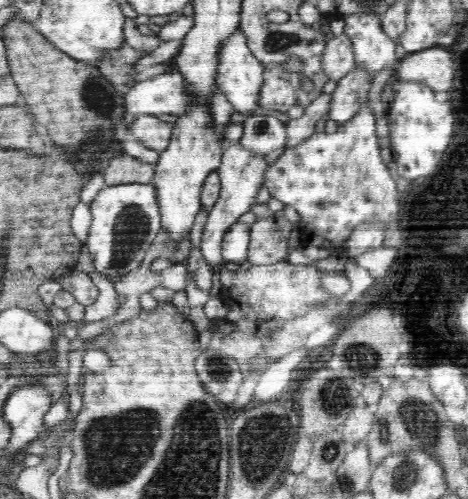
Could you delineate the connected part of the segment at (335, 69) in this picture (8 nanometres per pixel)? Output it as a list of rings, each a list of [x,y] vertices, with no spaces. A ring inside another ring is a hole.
[[[346,33],[330,39],[323,52],[321,68],[330,81],[338,81],[346,77],[355,67],[352,42]]]

